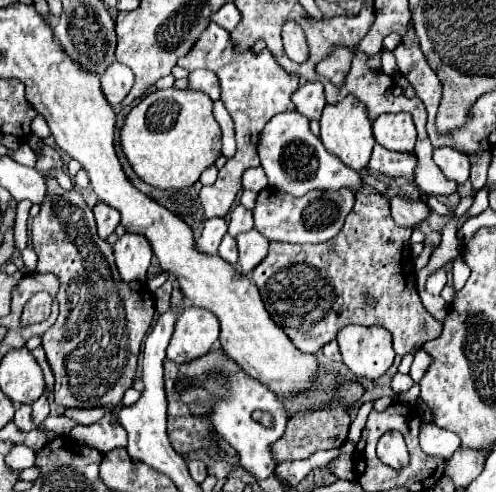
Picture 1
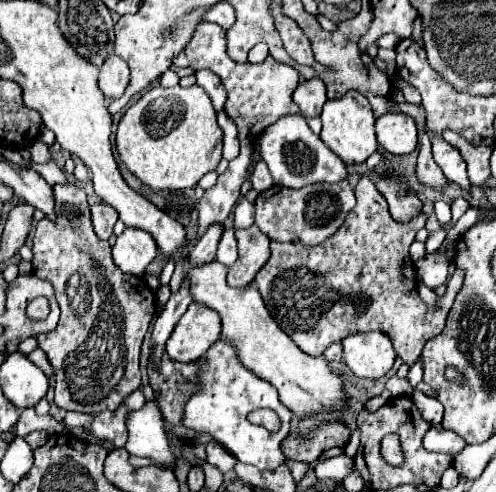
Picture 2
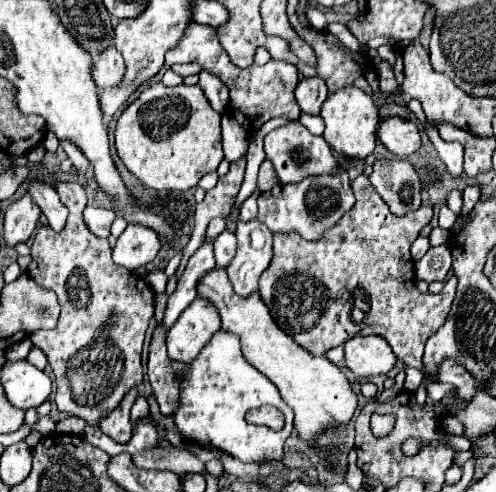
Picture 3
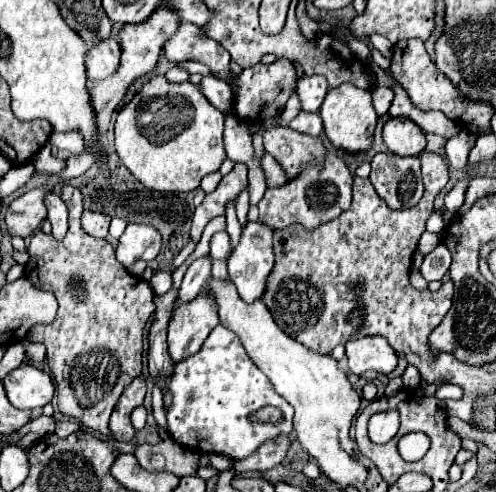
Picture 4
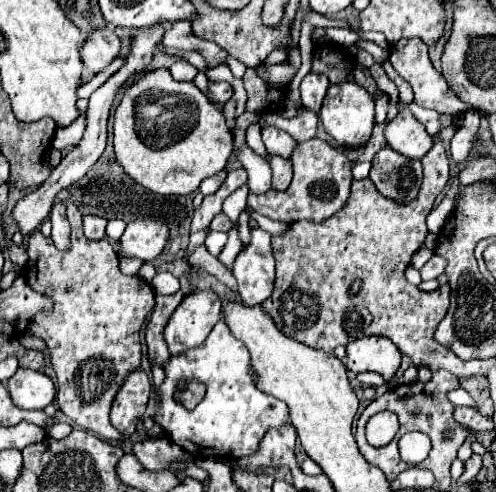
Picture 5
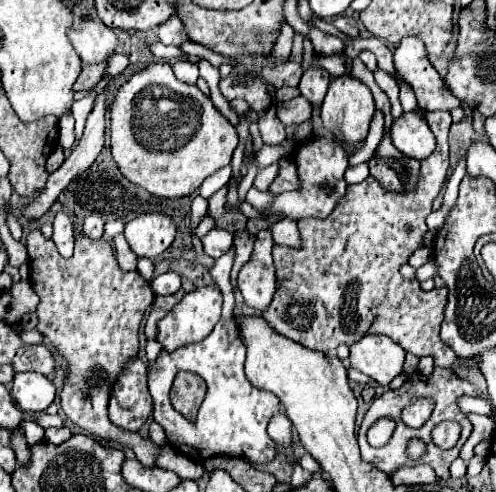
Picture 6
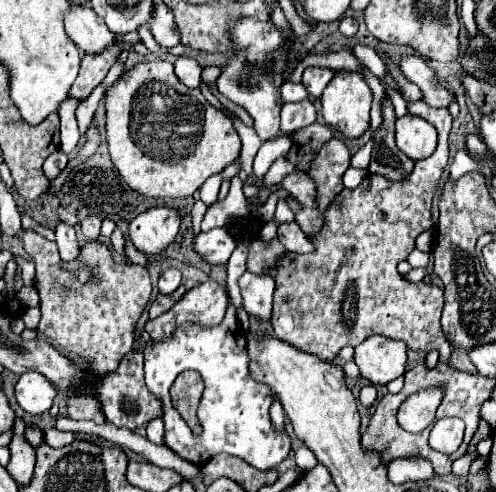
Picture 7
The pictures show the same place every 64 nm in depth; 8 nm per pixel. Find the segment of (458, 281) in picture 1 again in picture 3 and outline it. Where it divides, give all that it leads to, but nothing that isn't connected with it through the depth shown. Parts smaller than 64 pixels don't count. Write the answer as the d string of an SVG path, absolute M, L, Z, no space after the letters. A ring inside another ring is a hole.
M364 174L352 182L352 190L356 196L354 208L344 214L340 222L330 228L320 240L308 242L302 240L298 234L274 236L272 264L262 272L258 292L266 302L274 322L310 354L326 354L330 348L344 344L352 336L378 334L390 342L390 348L406 366L422 370L424 344L444 324L458 284L456 276L450 278L440 294L422 294L414 284L414 262L410 258L410 244L430 222L432 208L420 206L416 212L410 212L406 216L394 216ZM354 310L358 310L358 322L352 320Z

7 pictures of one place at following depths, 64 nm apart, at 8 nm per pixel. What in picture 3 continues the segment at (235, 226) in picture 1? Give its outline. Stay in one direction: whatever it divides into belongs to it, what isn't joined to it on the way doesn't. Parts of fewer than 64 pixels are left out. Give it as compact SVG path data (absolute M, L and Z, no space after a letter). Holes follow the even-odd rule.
M256 190L248 200L244 200L242 202L242 206L240 206L240 222L250 222L250 220L254 220L256 218L256 212L258 212L258 208L256 208L256 198L260 196L260 192Z

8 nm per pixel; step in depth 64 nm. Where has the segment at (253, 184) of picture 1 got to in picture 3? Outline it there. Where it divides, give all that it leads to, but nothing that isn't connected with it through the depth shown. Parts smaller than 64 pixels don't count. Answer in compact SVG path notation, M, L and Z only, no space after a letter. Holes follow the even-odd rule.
M264 160L260 166L260 172L258 172L258 190L266 192L266 188L272 188L276 184L278 184L278 178L274 174L274 168L272 168L270 160Z

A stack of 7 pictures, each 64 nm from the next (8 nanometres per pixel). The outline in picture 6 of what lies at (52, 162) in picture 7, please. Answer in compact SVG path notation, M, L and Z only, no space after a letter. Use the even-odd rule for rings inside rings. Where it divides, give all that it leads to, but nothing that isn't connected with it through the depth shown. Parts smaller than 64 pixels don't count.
M56 147L46 160L46 170L48 170L48 173L52 173L54 170L57 170L64 160L65 157L63 149L61 147Z

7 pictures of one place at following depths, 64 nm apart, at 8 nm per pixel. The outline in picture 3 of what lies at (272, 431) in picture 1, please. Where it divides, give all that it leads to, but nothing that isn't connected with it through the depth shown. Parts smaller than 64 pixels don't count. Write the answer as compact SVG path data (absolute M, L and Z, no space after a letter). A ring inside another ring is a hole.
M220 330L198 354L198 358L188 364L188 372L182 378L180 408L174 414L174 422L184 438L222 450L242 462L254 464L280 462L284 458L282 448L284 440L290 436L292 420L294 412L284 404L278 388L274 388L264 374L260 374L244 360L238 336L224 330ZM264 404L272 404L284 414L286 424L280 432L274 432L266 426L254 426L244 420L248 410L260 408Z

